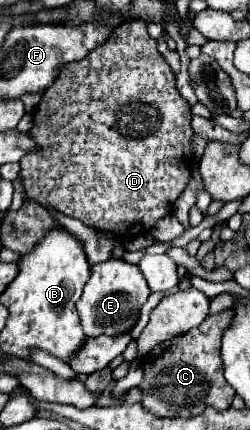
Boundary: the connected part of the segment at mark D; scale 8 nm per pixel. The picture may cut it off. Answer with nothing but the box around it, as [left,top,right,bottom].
[21,22,193,238]

